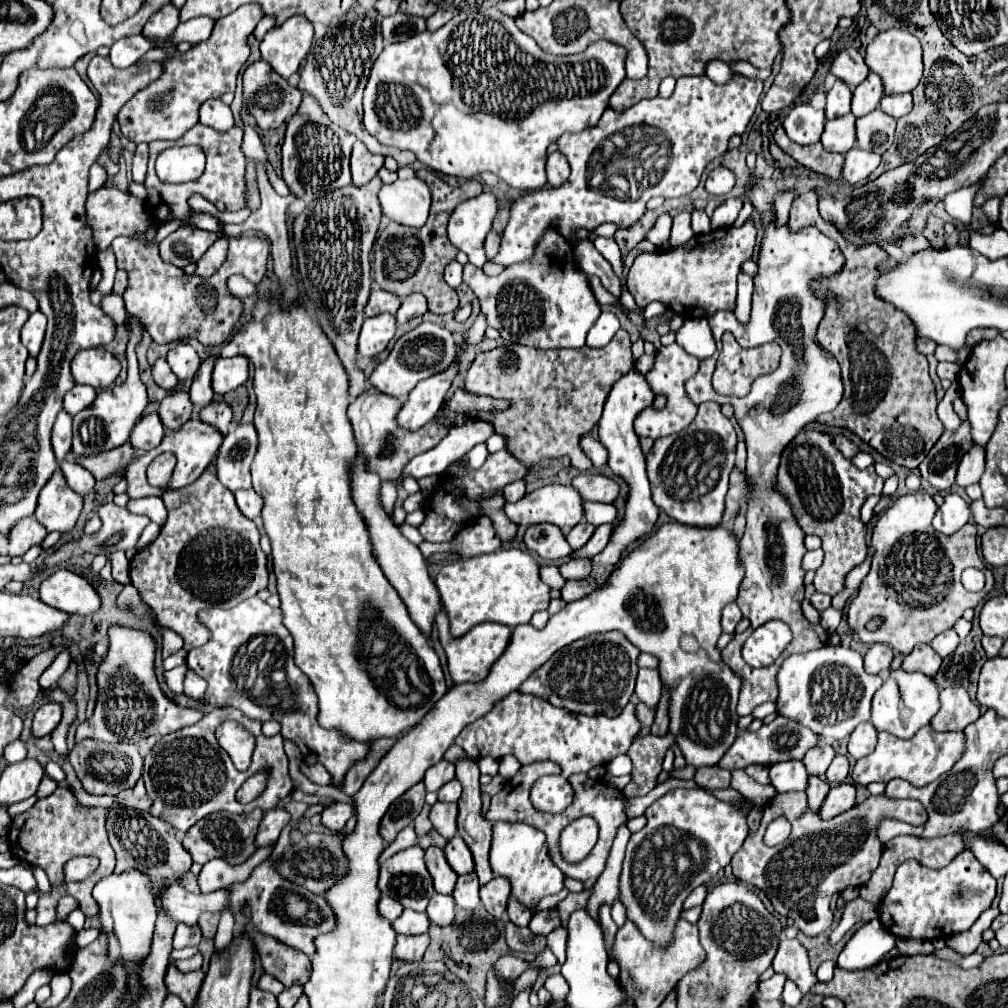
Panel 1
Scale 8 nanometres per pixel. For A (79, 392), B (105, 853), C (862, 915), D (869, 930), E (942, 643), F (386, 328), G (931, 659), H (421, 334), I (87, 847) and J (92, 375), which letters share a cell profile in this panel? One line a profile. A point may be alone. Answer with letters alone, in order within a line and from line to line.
A
B I
C
D
E
F
G
H
J

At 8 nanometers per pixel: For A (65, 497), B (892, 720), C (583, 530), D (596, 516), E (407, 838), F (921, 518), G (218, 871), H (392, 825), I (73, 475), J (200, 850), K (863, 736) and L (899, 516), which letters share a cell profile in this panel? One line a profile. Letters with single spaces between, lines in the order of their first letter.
A
B
C
D
E
F L
G
H
I
J
K

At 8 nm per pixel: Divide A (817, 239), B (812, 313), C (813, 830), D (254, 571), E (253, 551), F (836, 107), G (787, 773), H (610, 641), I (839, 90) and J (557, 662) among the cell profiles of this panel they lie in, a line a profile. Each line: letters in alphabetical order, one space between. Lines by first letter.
A B
C
D E
F I
G
H J

